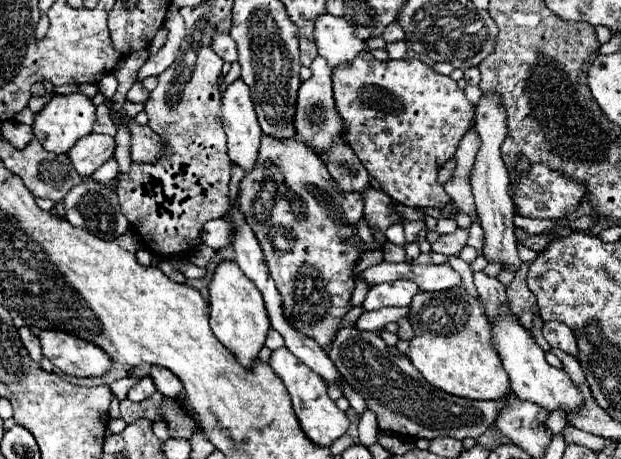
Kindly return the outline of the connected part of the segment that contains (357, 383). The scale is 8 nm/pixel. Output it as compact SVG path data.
M356 324L340 328L330 348L334 366L352 386L352 390L366 400L368 410L376 414L378 426L384 432L428 440L440 436L454 436L458 440L468 436L478 438L490 428L496 414L504 406L502 400L478 402L434 388L412 366L408 356L398 352L394 346L388 346L376 332L358 330Z

